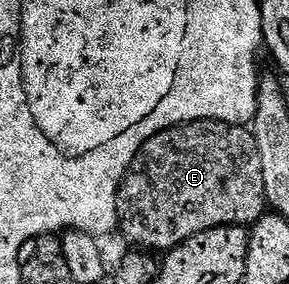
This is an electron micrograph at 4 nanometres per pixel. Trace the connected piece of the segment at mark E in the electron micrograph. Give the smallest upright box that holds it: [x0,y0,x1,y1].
[117,120,267,251]

